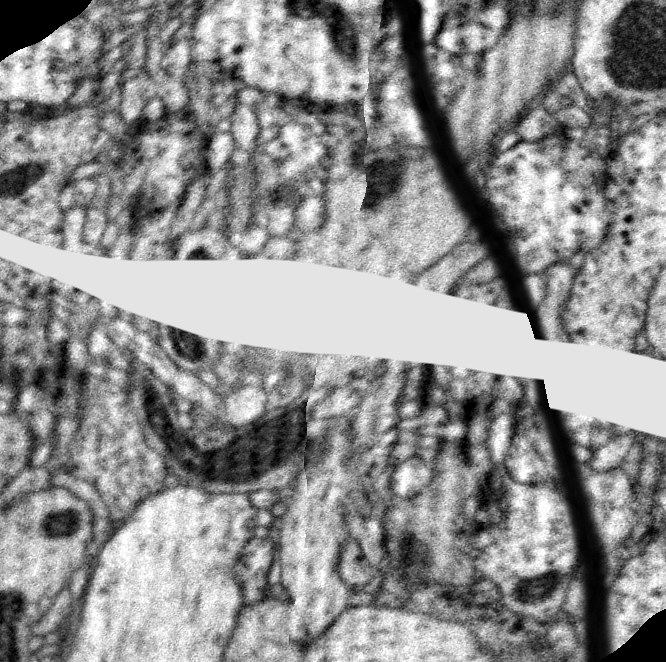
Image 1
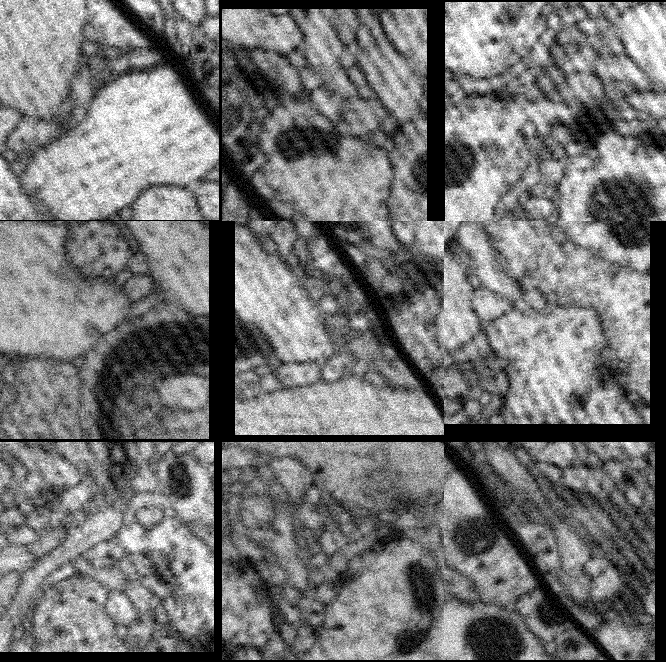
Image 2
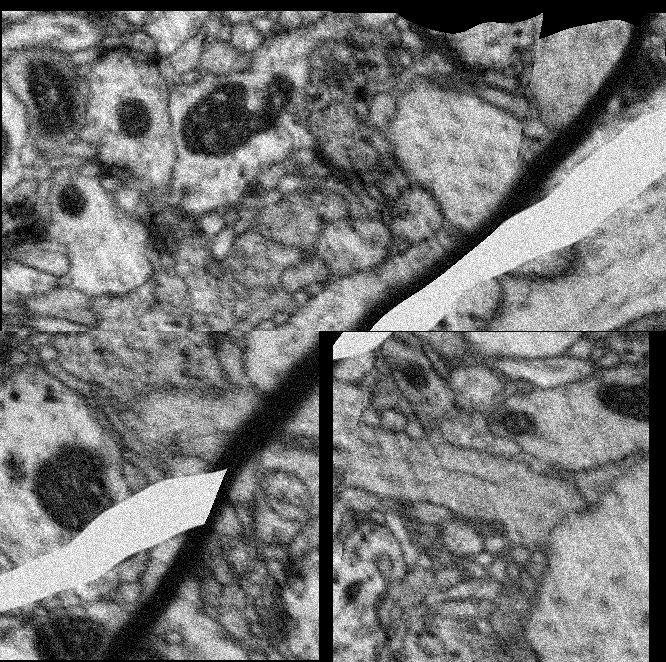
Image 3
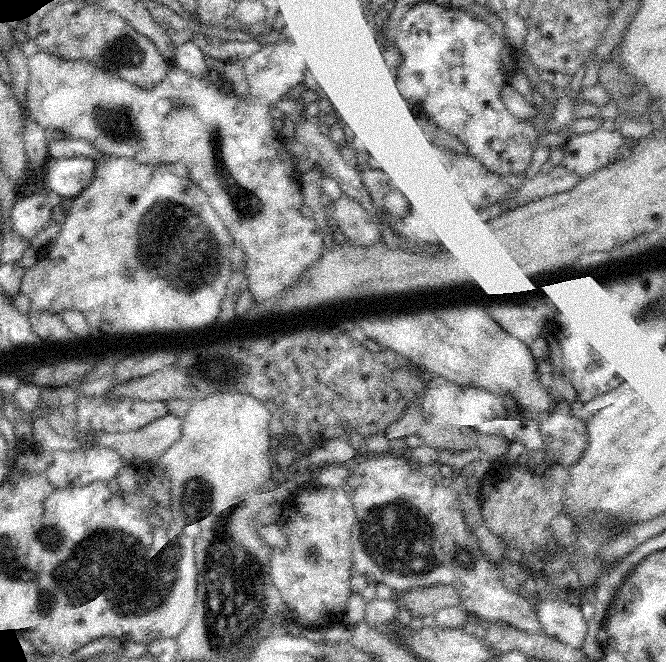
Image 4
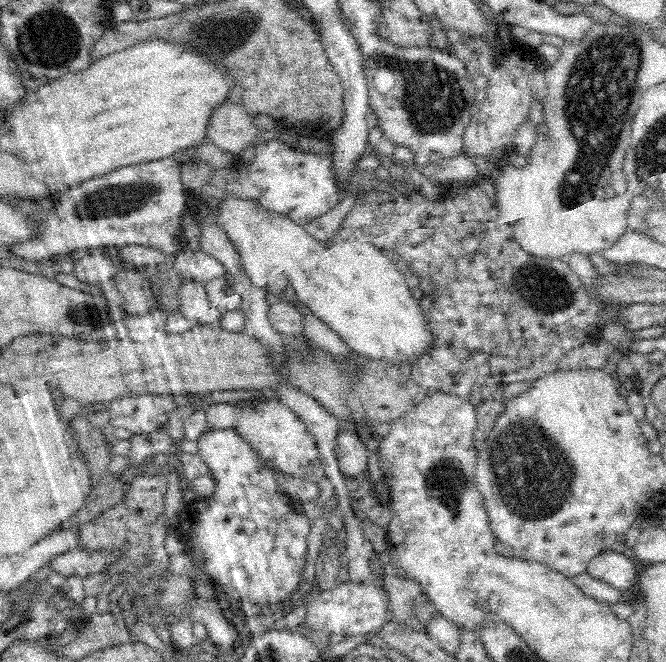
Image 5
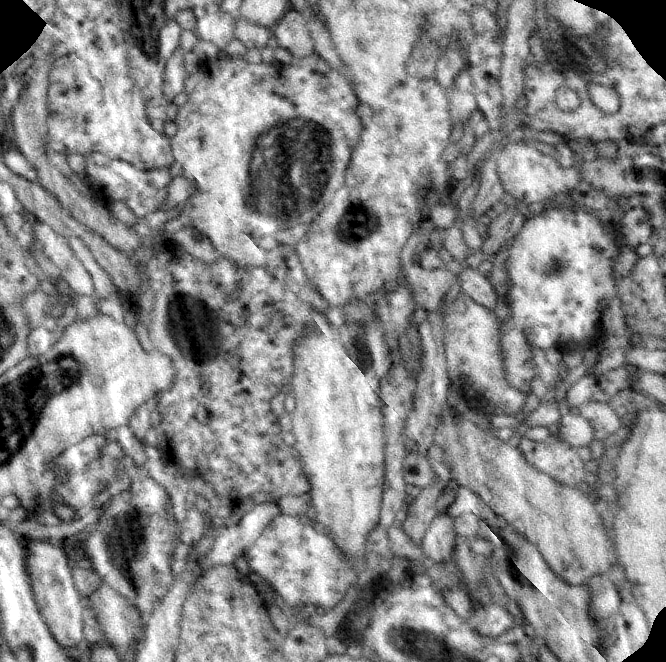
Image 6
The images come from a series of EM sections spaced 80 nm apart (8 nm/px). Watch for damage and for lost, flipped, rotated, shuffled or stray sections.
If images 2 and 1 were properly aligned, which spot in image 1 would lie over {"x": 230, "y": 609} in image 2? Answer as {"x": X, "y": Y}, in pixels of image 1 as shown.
{"x": 168, "y": 148}

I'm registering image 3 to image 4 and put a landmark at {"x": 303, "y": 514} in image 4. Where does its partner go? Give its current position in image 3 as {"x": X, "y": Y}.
{"x": 132, "y": 158}

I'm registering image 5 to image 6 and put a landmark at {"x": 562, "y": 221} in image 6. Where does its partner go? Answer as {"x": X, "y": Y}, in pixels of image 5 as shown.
{"x": 285, "y": 596}

